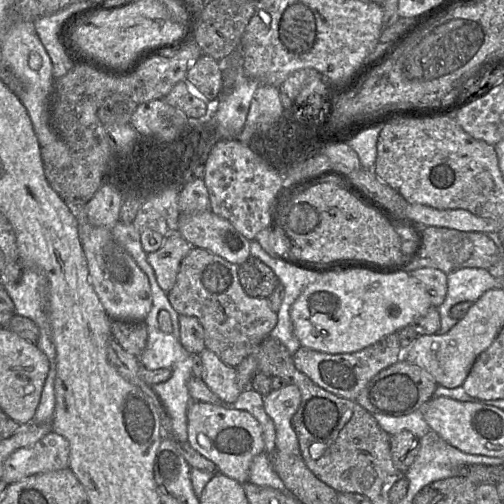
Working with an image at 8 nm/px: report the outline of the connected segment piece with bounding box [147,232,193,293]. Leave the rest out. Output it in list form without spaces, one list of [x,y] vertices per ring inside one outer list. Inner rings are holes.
[[[178,232],[164,238],[163,245],[147,254],[147,261],[154,270],[157,283],[168,293],[175,285],[181,261],[193,246]]]

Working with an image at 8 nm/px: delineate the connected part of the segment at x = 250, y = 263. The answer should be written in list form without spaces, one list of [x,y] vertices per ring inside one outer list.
[[[253,256],[239,265],[238,278],[246,294],[260,298],[268,298],[279,283],[274,272]]]

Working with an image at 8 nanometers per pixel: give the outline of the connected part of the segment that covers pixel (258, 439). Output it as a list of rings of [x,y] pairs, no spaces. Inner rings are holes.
[[[192,400],[187,409],[187,432],[187,442],[193,450],[214,463],[216,472],[224,474],[240,484],[248,482],[253,458],[265,451],[260,423],[247,411],[238,410],[231,405],[213,405]]]

